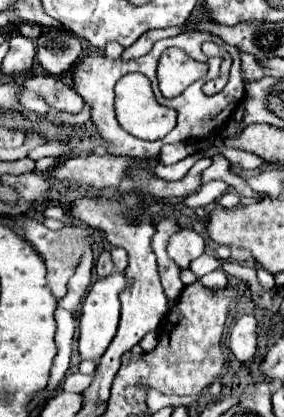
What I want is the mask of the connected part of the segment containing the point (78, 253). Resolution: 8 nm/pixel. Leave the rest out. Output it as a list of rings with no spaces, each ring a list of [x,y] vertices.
[[[22,220],[22,230],[24,230],[24,236],[38,250],[38,254],[44,258],[44,264],[48,268],[48,284],[50,284],[52,294],[56,298],[62,298],[66,294],[66,286],[68,286],[70,276],[74,274],[76,266],[80,264],[84,248],[92,246],[92,242],[94,242],[90,232],[84,230],[84,228],[78,228],[78,226],[66,226],[66,228],[54,232],[50,228],[46,228],[42,222],[36,222],[36,220]]]

